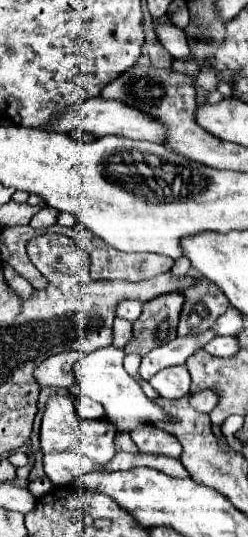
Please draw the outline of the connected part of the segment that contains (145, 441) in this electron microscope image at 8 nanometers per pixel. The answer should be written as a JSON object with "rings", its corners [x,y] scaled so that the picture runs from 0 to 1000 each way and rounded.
{"rings":[[[601,790],[552,793],[528,804],[528,819],[552,827],[552,834],[569,842],[657,845],[657,849],[690,849],[690,853],[730,849],[730,831],[722,831],[714,816],[657,801],[641,801],[641,797],[625,797],[625,793],[601,793]]]}

